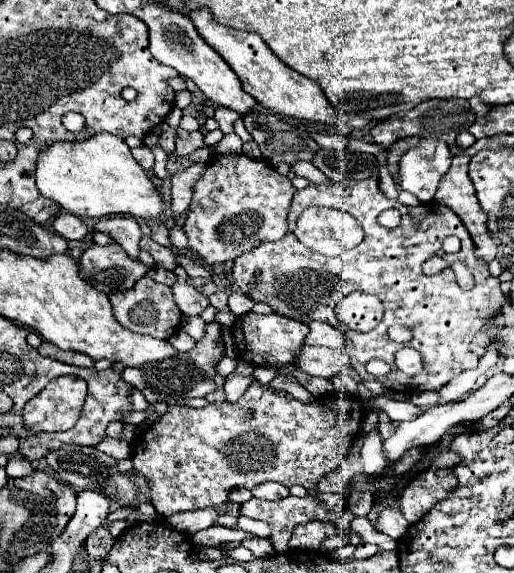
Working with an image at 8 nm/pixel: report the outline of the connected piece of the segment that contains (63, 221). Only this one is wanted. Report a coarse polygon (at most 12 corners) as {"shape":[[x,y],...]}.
{"shape":[[67,212],[53,228],[67,240],[81,240],[89,226]]}

